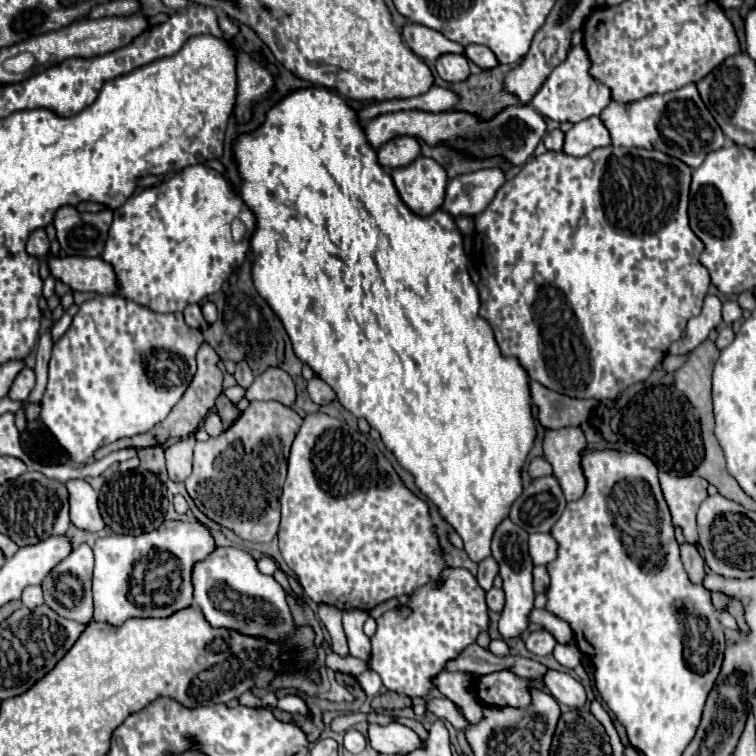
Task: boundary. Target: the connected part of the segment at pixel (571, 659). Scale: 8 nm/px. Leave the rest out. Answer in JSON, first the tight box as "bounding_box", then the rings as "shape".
{"bounding_box":[554,645,582,669],"shape":[[[556,645],[556,649],[554,649],[554,657],[556,657],[556,661],[560,663],[560,665],[564,665],[564,667],[568,667],[568,669],[574,669],[576,665],[580,665],[580,661],[582,661],[582,653],[578,651],[578,647],[576,645]]]}

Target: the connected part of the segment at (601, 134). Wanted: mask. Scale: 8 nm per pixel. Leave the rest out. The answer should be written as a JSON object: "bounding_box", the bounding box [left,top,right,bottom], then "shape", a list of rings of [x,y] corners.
{"bounding_box":[564,117,612,157],"shape":[[[588,117],[580,123],[576,123],[564,139],[564,153],[572,157],[584,157],[596,147],[608,147],[612,139],[608,137],[608,129],[604,129],[604,123],[600,117]]]}

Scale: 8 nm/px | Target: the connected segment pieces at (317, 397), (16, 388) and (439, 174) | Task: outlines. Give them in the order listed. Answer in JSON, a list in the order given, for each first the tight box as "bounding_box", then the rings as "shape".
[{"bounding_box":[308,377,336,405],"shape":[[[312,377],[308,381],[308,395],[318,405],[328,405],[328,403],[332,403],[336,399],[334,389],[328,383],[324,383],[320,377]]]},{"bounding_box":[8,367,36,401],"shape":[[[24,367],[24,369],[18,373],[18,377],[14,379],[8,397],[10,397],[10,399],[18,399],[18,401],[26,401],[28,395],[32,393],[34,385],[36,385],[36,375],[34,375],[34,371],[32,371],[30,367]]]},{"bounding_box":[390,157,448,217],"shape":[[[418,157],[406,167],[392,169],[390,175],[402,201],[412,213],[424,217],[442,205],[448,177],[434,159]]]}]

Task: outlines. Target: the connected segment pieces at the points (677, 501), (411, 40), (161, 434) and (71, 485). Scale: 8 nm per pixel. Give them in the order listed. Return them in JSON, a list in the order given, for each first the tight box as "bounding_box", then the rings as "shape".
[{"bounding_box":[660,473,708,543],"shape":[[[660,473],[660,485],[664,499],[670,507],[674,525],[680,525],[688,543],[696,543],[696,511],[700,503],[708,497],[706,487],[708,481],[696,475],[688,477],[672,477],[668,473]]]},{"bounding_box":[402,23,464,61],"shape":[[[406,23],[402,27],[402,35],[406,45],[426,61],[434,61],[442,53],[464,53],[458,43],[446,39],[440,31],[428,29],[420,23]]]},{"bounding_box":[94,343,222,459],"shape":[[[204,343],[204,345],[200,347],[196,359],[198,359],[198,371],[196,371],[192,383],[188,385],[188,389],[186,389],[186,393],[182,395],[182,399],[176,403],[176,407],[170,411],[170,415],[168,415],[160,425],[152,427],[150,431],[146,431],[146,433],[142,433],[142,435],[134,435],[134,437],[128,437],[128,439],[114,441],[112,445],[100,447],[100,449],[94,453],[94,459],[102,459],[102,457],[106,457],[108,453],[118,451],[118,449],[124,449],[124,447],[136,447],[136,449],[140,449],[140,447],[154,447],[154,445],[164,445],[166,439],[170,439],[170,437],[182,437],[182,439],[184,439],[184,437],[194,435],[196,429],[198,429],[198,425],[204,421],[204,417],[208,415],[208,411],[214,407],[216,397],[222,393],[222,371],[218,369],[220,357],[216,355],[216,351],[214,351],[210,345]]]},{"bounding_box":[66,479,106,531],"shape":[[[74,479],[66,483],[70,493],[70,519],[72,525],[82,531],[102,531],[106,525],[102,521],[102,515],[98,511],[98,499],[96,491],[82,479]]]}]

